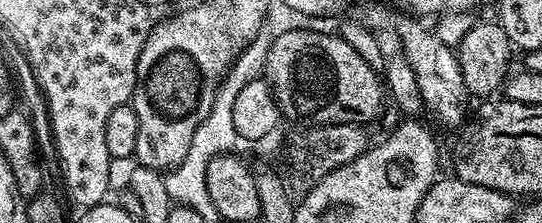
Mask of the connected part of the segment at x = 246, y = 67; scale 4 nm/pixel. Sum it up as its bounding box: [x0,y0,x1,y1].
[164,41,267,205]

